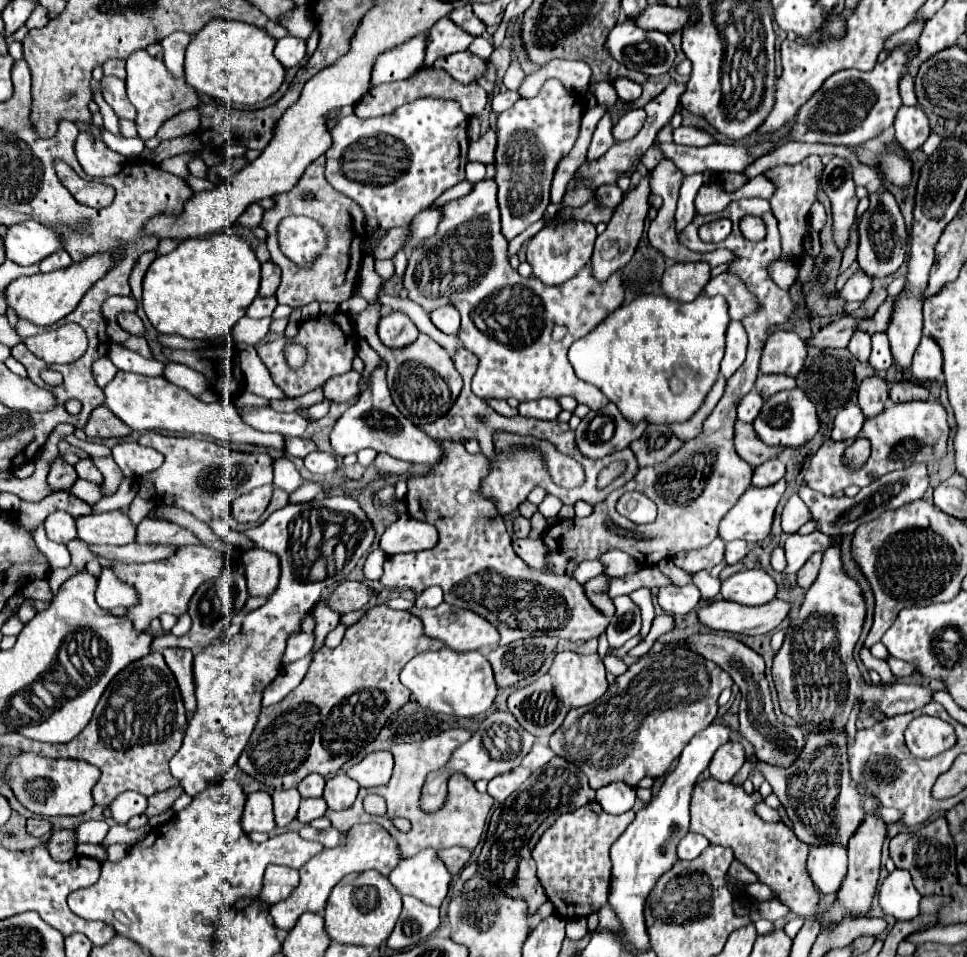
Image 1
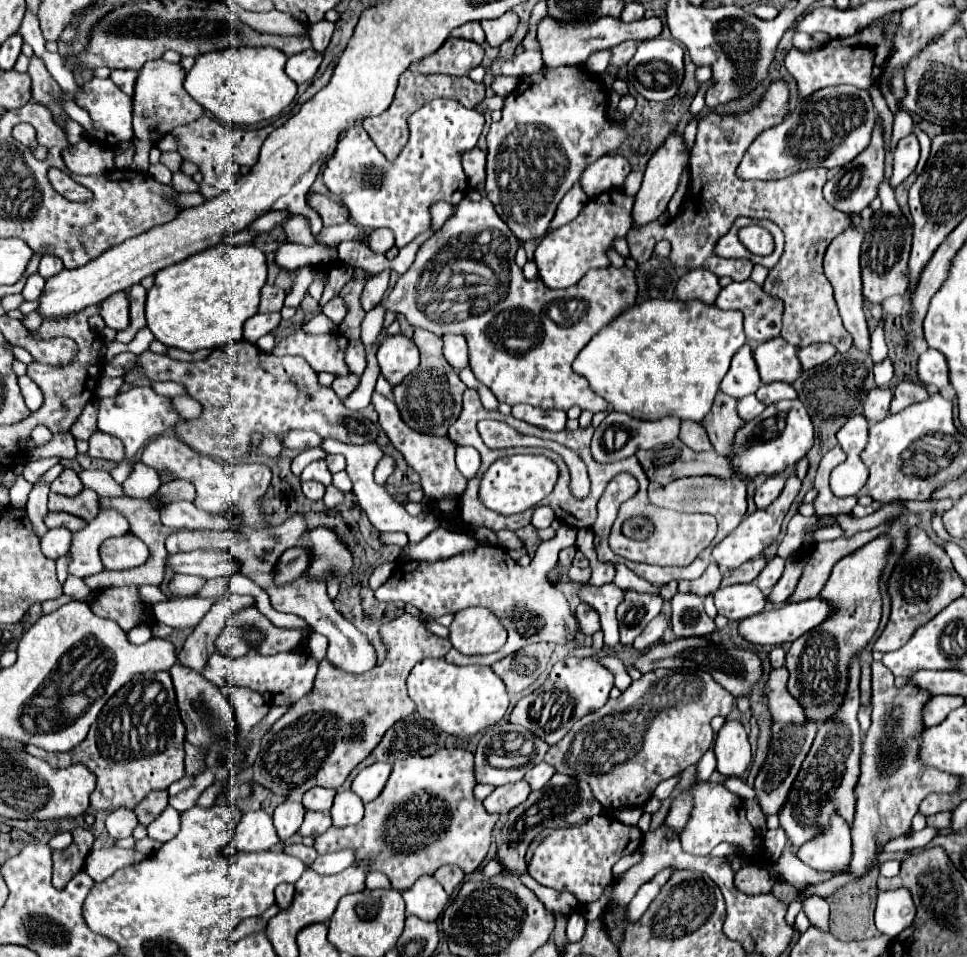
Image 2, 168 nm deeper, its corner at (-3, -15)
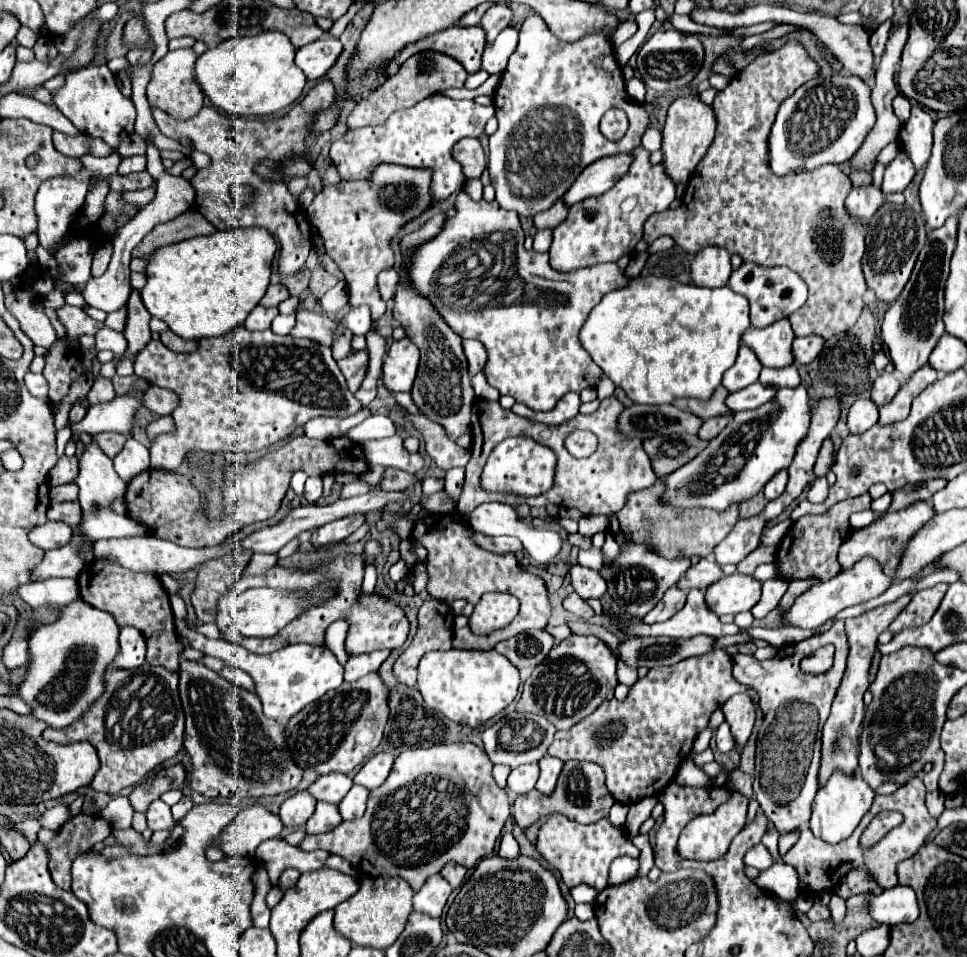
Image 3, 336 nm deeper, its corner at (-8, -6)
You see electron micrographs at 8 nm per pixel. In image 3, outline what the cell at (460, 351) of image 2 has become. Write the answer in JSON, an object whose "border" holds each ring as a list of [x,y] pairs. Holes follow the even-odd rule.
{"border":[[[464,340],[464,354],[468,358],[468,364],[470,364],[470,376],[478,374],[484,370],[486,366],[486,360],[488,360],[488,354],[484,350],[484,344],[482,342],[476,342],[476,340]]]}

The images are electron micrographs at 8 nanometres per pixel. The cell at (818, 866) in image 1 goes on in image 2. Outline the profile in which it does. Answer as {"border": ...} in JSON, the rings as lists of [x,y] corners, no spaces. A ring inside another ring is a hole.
{"border":[[[833,815],[831,829],[799,847],[797,857],[821,873],[831,873],[833,877],[845,875],[845,867],[851,863],[851,831],[847,823],[839,815]]]}

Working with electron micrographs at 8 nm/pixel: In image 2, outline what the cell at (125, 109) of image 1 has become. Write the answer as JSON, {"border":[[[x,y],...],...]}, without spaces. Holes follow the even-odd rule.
{"border":[[[93,77],[85,87],[81,87],[81,93],[77,97],[77,103],[87,109],[91,115],[99,143],[105,147],[115,147],[121,141],[131,141],[133,139],[133,129],[131,129],[131,97],[125,95],[111,79],[97,79]]]}

